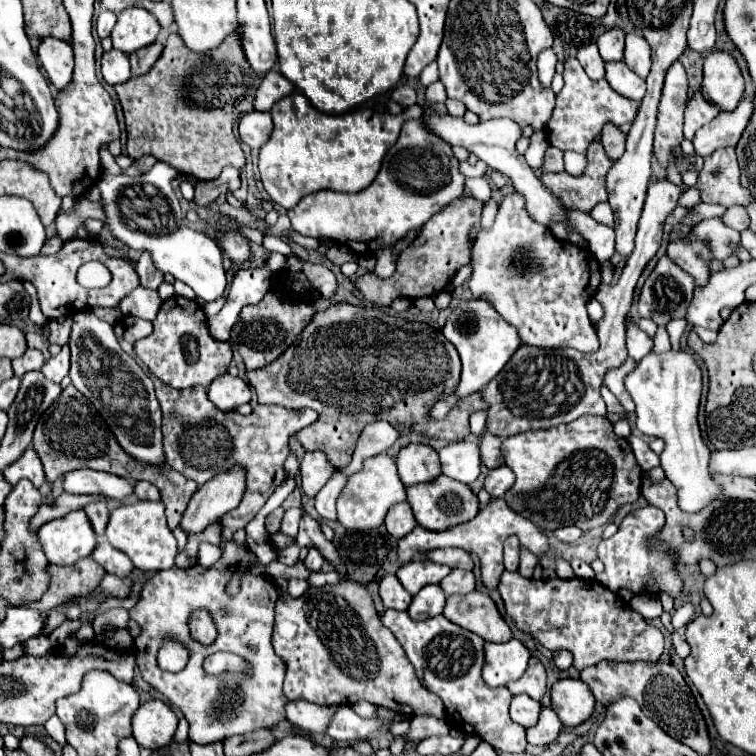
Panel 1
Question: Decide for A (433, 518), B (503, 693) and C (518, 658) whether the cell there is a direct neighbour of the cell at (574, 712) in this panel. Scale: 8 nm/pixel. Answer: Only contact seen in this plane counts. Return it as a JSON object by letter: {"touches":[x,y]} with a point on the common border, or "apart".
{"A":"apart","B":"apart","C":"apart"}

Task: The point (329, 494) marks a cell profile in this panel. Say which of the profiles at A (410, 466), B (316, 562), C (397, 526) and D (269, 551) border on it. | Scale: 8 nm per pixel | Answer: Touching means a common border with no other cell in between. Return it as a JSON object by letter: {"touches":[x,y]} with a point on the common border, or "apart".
{"A":"apart","B":"apart","C":"apart","D":"apart"}

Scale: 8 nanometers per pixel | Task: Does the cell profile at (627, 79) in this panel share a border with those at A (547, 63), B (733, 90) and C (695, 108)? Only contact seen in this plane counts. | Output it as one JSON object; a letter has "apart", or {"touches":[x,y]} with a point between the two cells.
{"A":"apart","B":"apart","C":"apart"}

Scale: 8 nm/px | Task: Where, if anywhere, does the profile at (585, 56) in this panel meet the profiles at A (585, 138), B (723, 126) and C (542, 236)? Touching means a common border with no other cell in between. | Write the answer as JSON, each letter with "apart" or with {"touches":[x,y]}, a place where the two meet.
{"A":{"touches":[584,70]},"B":"apart","C":"apart"}

